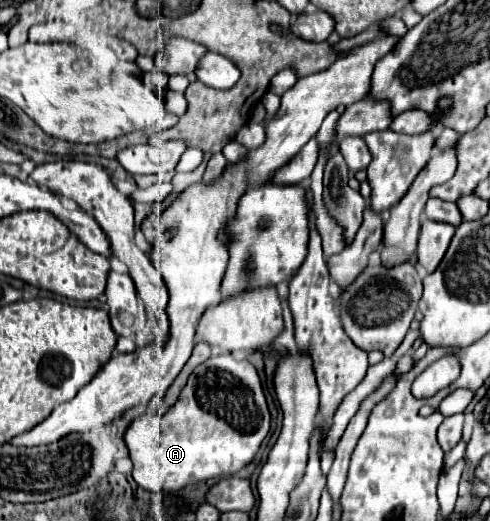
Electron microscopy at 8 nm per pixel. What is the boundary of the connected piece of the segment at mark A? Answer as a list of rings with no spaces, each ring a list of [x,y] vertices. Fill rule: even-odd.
[[[217,355],[209,357],[189,375],[189,381],[183,387],[177,403],[165,415],[157,415],[155,411],[139,415],[127,427],[123,439],[129,449],[129,457],[133,461],[133,479],[137,481],[137,485],[149,492],[164,491],[173,495],[189,483],[221,475],[233,475],[239,469],[243,469],[255,457],[267,431],[269,431],[269,409],[255,367],[249,361],[235,359],[233,355]]]

